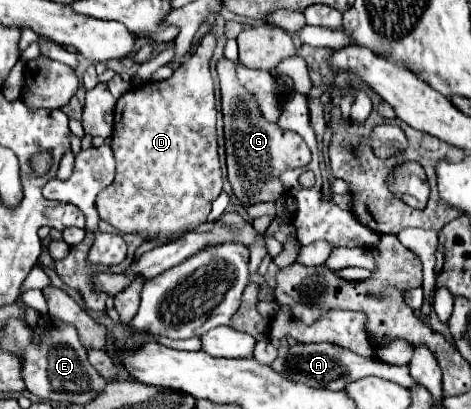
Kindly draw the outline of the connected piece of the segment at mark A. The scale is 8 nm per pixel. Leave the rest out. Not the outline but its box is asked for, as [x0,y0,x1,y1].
[270,343,416,391]

